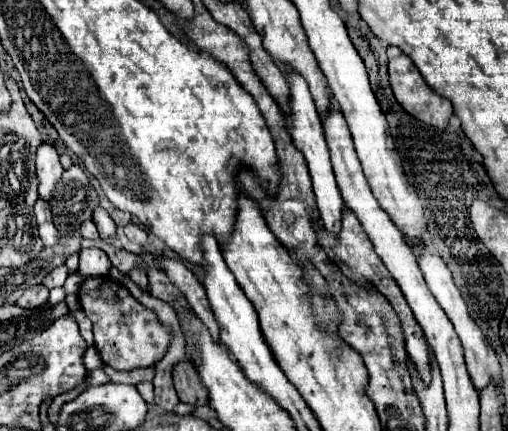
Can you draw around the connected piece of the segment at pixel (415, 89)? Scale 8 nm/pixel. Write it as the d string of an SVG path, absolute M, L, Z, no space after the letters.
M406 55L392 59L388 63L388 73L398 103L410 115L414 115L418 121L426 125L446 129L448 119L452 117L452 103L446 97L436 95L426 85L416 65Z

